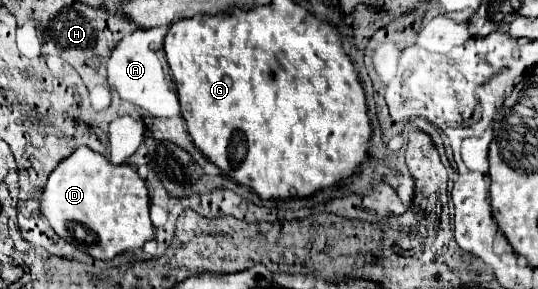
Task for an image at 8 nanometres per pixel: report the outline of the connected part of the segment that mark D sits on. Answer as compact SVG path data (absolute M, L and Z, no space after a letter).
M79 147L49 175L43 191L43 215L63 239L95 259L113 259L123 251L135 251L153 239L149 219L149 193L145 181L129 165L113 165L89 147Z

